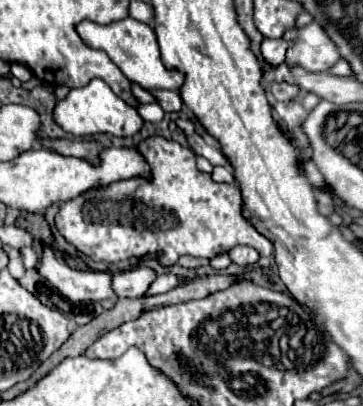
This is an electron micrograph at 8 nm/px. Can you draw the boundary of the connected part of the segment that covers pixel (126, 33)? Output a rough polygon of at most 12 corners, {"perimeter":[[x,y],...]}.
{"perimeter":[[132,17],[82,21],[80,37],[148,91],[178,91],[156,33]]}

